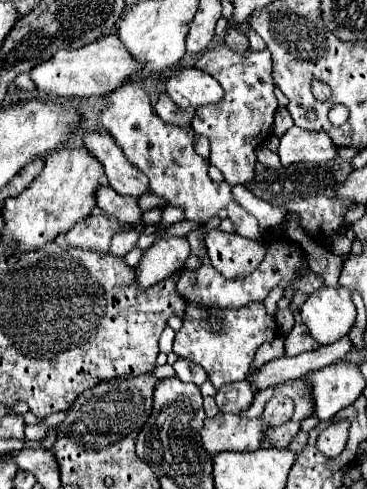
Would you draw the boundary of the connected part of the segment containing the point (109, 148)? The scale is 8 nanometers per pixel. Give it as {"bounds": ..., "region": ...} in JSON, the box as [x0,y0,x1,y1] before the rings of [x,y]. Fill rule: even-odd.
{"bounds":[83,133,149,199],"region":[[[87,133],[83,145],[91,151],[93,157],[97,157],[103,163],[109,185],[119,195],[131,195],[139,199],[149,191],[149,179],[129,163],[125,153],[117,147],[117,143],[109,135]]]}

